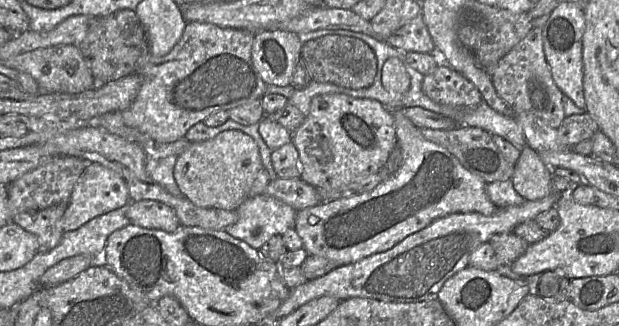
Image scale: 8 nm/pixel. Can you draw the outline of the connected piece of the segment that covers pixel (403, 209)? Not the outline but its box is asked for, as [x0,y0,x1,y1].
[295,109,496,266]

